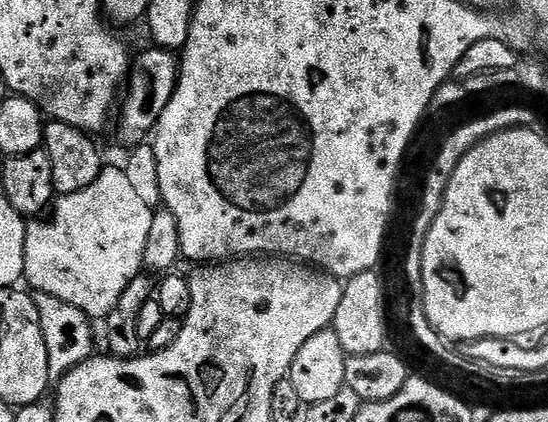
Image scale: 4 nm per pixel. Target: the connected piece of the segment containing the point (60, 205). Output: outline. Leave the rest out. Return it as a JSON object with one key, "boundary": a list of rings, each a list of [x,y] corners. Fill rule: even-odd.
{"boundary":[[[104,167],[92,187],[84,187],[84,191],[76,191],[67,197],[59,196],[53,202],[49,216],[31,220],[27,224],[24,239],[25,284],[34,293],[56,295],[56,299],[72,303],[72,307],[84,311],[92,319],[105,319],[118,305],[128,283],[132,283],[132,279],[143,272],[144,243],[152,228],[153,214],[154,210],[132,188],[125,168]]]}

